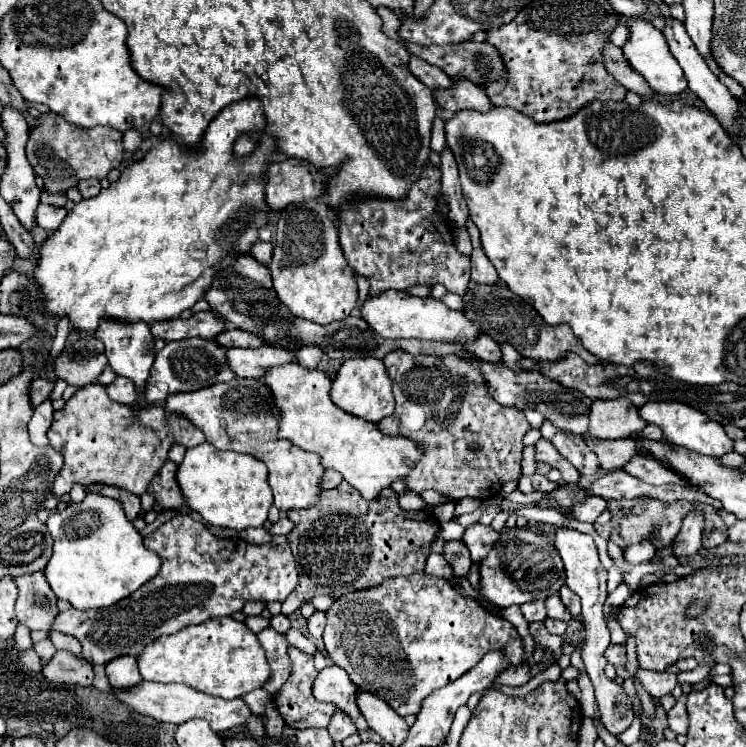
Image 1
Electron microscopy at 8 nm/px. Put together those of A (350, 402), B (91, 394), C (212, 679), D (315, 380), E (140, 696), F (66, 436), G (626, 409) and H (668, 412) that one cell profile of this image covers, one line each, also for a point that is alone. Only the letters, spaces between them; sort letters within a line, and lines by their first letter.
A
B F
C
D
E
G
H

